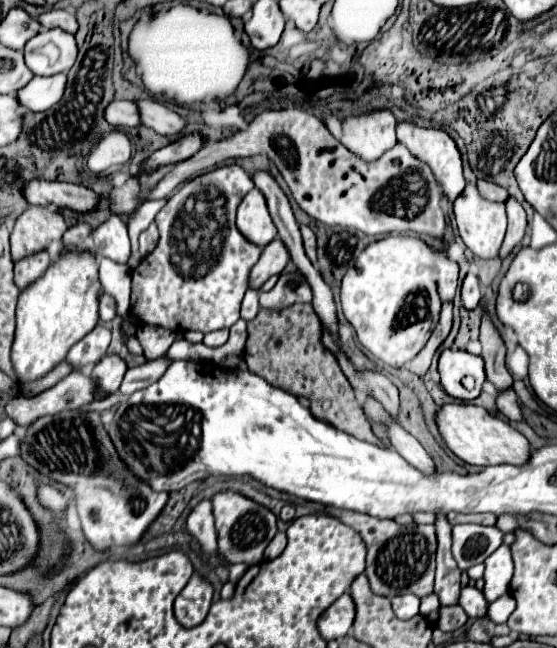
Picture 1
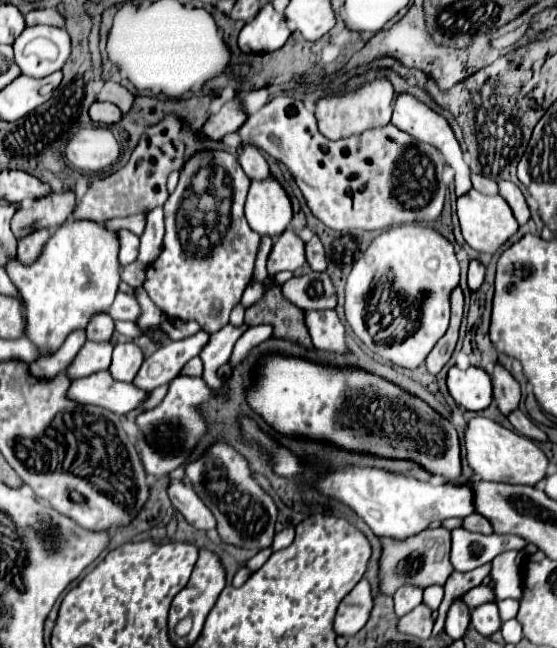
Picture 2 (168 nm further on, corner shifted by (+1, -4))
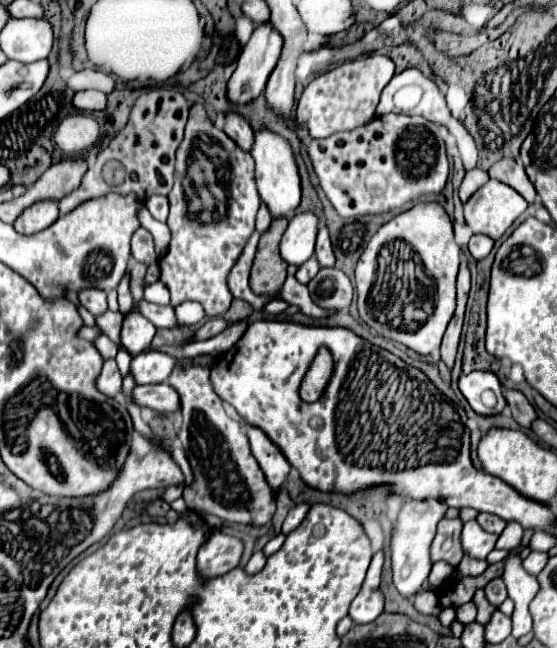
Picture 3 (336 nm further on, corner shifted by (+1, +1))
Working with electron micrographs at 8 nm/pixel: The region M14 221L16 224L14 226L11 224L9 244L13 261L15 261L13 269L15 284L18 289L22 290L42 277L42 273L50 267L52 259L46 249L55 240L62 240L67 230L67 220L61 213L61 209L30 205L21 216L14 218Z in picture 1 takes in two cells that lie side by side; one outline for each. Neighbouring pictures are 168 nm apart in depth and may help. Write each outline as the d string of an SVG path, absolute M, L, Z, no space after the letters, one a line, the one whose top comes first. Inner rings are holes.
M30 205L14 221L9 237L13 261L47 249L50 243L62 240L67 230L61 209L46 206Z
M46 249L15 261L13 272L18 289L26 289L26 286L42 277L42 273L46 272L50 263L52 263L52 259Z

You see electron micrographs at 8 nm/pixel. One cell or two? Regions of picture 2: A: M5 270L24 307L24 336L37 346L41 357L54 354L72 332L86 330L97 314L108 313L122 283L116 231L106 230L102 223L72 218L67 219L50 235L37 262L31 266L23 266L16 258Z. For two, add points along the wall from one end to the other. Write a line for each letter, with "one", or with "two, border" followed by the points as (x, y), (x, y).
A: one

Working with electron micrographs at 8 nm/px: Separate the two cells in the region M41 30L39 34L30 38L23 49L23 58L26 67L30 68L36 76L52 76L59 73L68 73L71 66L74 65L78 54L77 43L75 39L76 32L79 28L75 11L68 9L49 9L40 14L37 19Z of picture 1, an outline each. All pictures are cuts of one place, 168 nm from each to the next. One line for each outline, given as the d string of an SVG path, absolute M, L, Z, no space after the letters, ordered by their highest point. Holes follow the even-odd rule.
M71 8L68 9L49 9L48 11L40 14L37 19L41 29L58 28L70 34L76 35L79 28L78 21L75 16L75 11Z
M58 28L41 29L23 49L26 67L36 76L68 73L78 54L74 34Z

